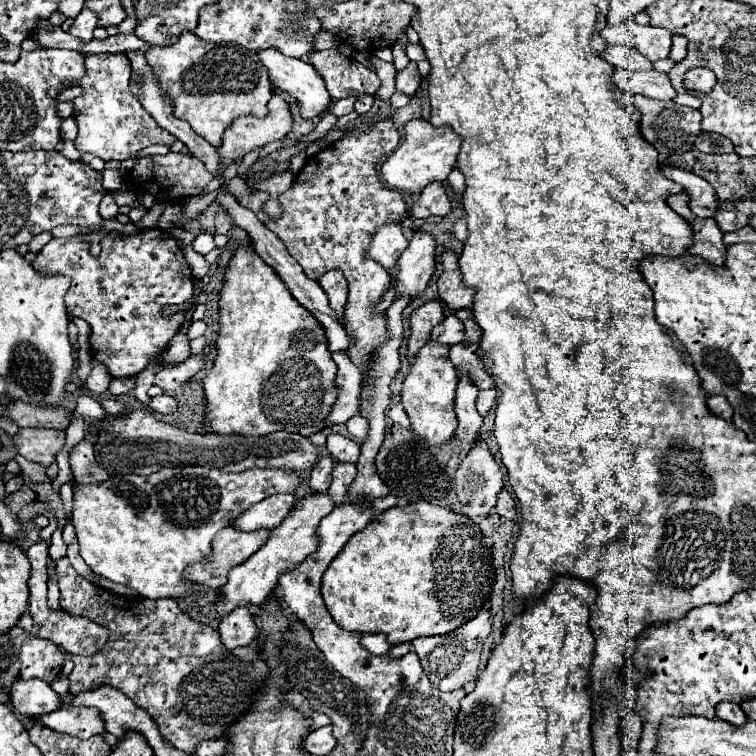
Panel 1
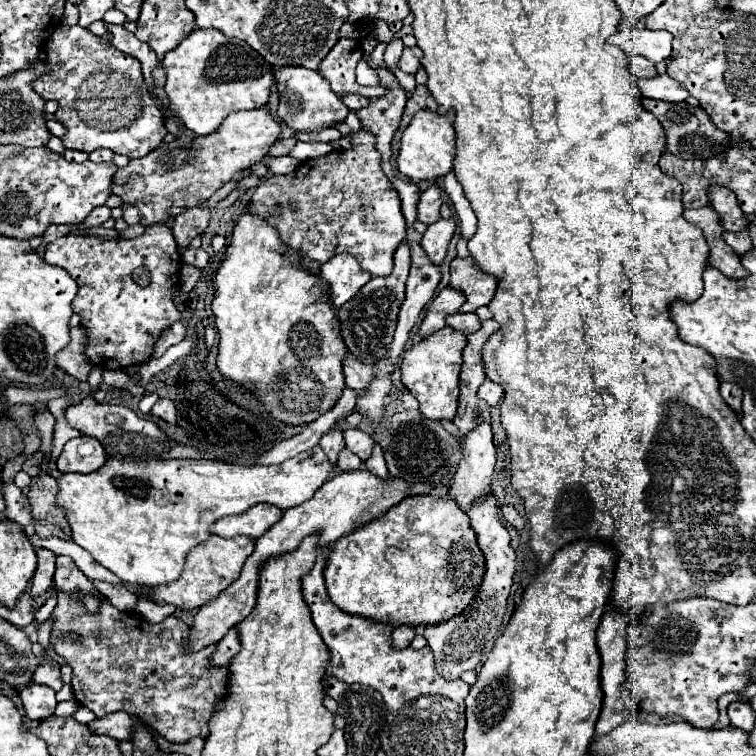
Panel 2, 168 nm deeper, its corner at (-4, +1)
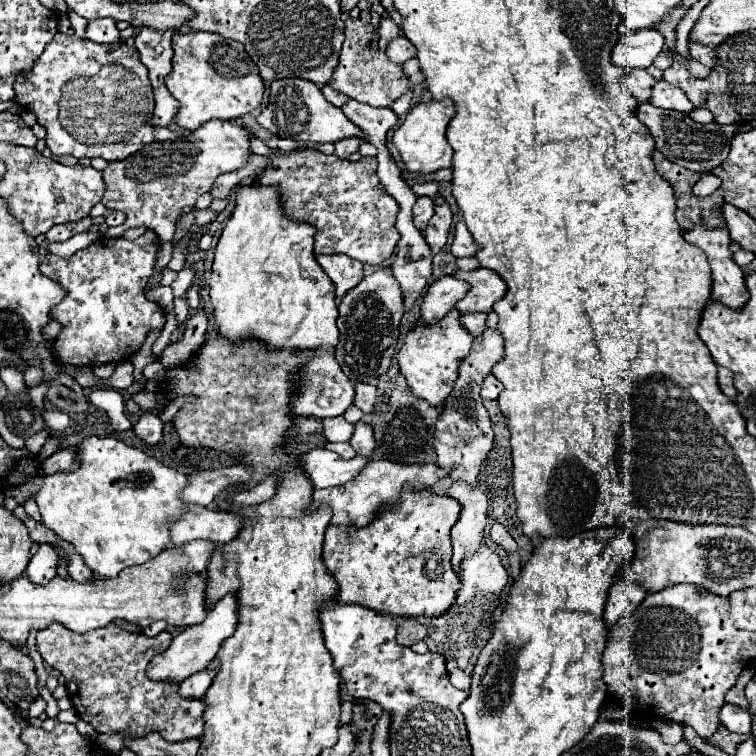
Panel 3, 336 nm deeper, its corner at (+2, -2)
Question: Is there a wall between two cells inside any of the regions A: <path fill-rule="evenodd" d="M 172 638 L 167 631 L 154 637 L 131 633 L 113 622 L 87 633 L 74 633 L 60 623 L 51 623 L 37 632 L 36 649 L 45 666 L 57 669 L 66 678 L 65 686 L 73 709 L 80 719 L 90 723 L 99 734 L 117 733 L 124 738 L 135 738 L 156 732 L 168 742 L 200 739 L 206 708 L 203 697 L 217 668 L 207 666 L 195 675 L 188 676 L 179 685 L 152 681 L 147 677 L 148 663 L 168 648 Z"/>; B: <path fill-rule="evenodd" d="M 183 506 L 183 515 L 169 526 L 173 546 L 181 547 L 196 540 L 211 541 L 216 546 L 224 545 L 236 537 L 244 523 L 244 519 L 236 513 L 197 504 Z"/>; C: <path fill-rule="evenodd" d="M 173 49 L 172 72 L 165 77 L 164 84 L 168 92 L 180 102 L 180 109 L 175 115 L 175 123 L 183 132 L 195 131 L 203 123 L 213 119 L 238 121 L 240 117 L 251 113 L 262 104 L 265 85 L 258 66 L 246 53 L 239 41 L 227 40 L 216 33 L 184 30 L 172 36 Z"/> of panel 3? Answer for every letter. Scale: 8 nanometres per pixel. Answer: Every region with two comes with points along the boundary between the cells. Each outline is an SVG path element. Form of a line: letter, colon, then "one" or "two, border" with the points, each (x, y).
A: two, border (179, 685), (177, 691), (183, 698), (195, 697), (202, 699)
B: one
C: one

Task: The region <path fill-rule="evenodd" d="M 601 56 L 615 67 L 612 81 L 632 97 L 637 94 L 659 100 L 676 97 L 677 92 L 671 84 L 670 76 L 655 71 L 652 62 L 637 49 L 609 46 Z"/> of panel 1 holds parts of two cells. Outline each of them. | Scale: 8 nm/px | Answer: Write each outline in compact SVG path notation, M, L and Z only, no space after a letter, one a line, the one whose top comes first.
M609 46L601 55L604 60L615 68L627 71L650 71L653 64L647 57L643 57L637 49L625 46Z
M615 68L612 81L632 97L640 94L651 99L672 100L677 95L670 76L653 68L650 71L627 71Z

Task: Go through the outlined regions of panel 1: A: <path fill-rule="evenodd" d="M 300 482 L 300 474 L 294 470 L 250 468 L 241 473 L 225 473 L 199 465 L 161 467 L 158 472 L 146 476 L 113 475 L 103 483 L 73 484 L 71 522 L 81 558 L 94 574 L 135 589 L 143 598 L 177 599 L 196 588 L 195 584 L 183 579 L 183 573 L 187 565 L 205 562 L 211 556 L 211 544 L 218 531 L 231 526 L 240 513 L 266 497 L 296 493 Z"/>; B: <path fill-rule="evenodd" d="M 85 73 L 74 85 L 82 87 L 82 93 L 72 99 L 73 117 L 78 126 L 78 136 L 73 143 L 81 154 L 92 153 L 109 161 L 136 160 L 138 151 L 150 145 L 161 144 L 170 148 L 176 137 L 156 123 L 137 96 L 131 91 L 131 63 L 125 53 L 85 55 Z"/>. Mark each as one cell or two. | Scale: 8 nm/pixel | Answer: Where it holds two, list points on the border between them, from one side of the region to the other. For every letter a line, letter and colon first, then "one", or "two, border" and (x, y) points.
A: one
B: one

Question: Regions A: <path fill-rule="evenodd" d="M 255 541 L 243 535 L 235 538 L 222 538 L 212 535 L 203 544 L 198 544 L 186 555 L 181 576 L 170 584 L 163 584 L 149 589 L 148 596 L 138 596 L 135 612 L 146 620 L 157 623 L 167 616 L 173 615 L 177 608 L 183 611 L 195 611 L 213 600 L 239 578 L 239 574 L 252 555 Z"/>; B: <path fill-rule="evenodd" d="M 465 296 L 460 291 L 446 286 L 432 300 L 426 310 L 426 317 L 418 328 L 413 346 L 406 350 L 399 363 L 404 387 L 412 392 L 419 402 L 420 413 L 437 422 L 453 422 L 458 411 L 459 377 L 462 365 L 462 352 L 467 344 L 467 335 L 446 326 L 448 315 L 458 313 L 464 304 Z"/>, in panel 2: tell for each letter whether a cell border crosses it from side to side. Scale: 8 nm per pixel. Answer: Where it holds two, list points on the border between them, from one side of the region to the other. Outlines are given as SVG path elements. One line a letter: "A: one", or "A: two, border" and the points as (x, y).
A: two, border (148, 596), (158, 603), (171, 603), (177, 607)
B: two, border (445, 326), (423, 338), (416, 339)

